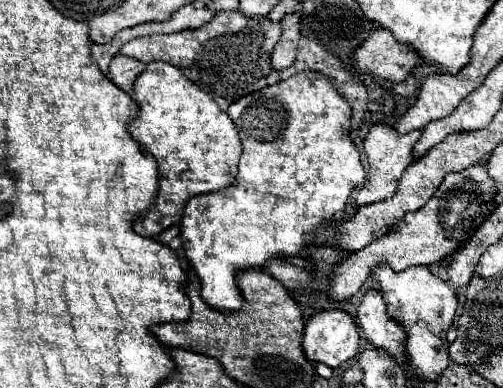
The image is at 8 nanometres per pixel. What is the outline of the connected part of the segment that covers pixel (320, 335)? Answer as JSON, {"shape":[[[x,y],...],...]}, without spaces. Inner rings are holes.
{"shape":[[[331,309],[331,311],[319,311],[305,323],[305,333],[303,333],[303,353],[309,361],[313,363],[325,363],[331,369],[341,367],[345,361],[353,359],[359,353],[359,331],[357,325],[353,323],[353,317],[341,309]]]}

